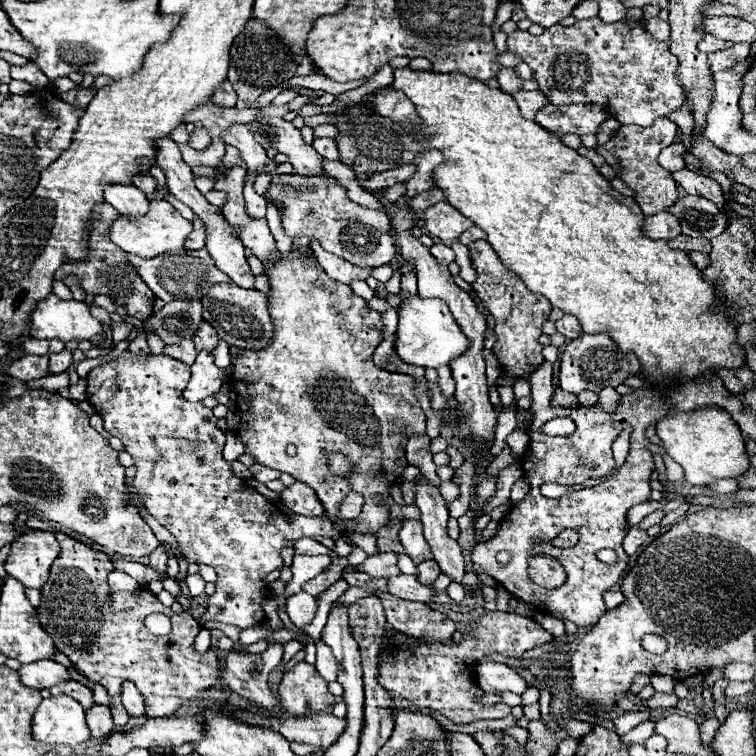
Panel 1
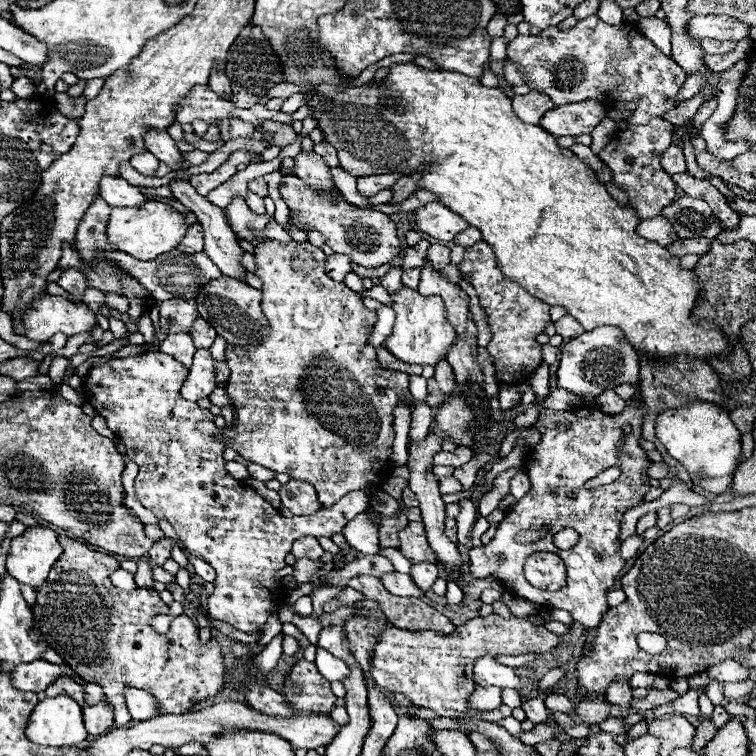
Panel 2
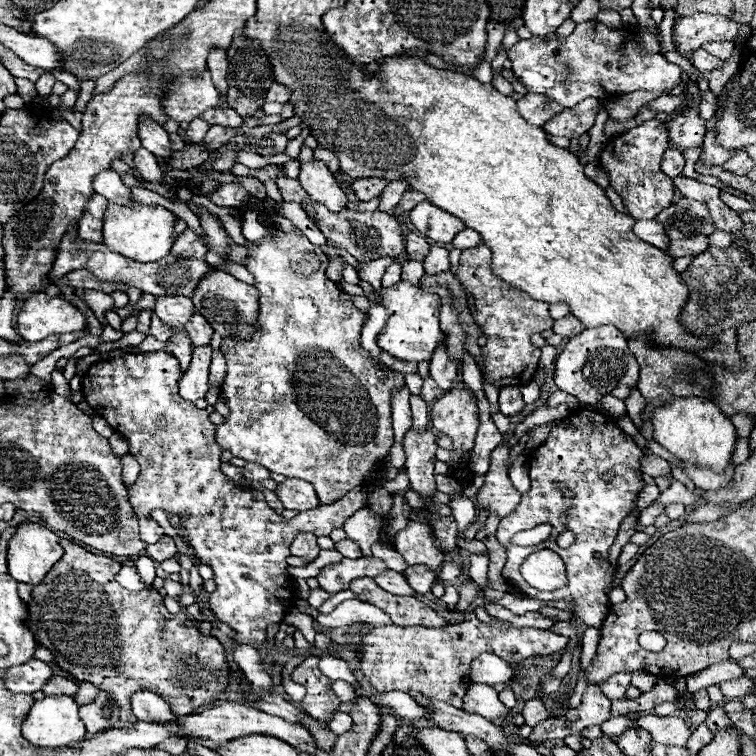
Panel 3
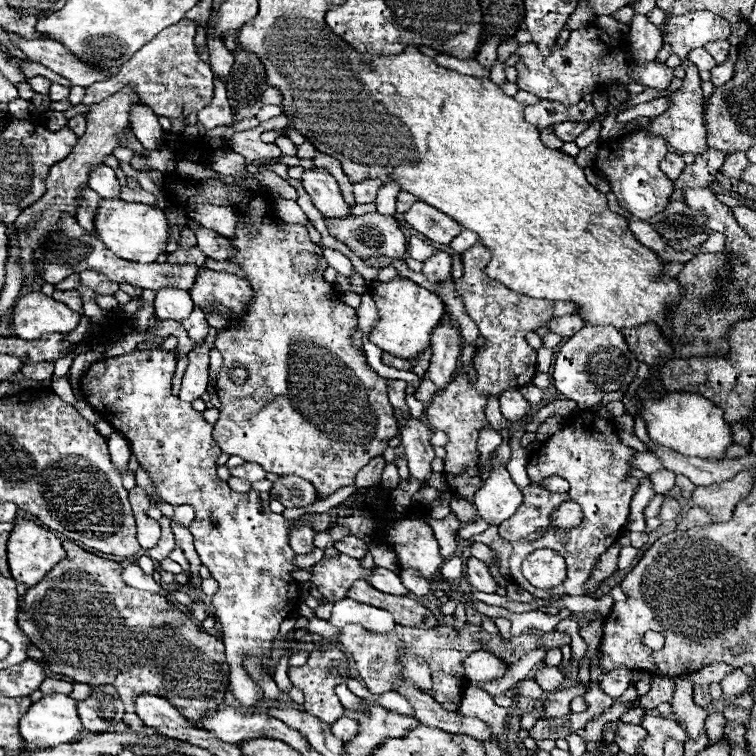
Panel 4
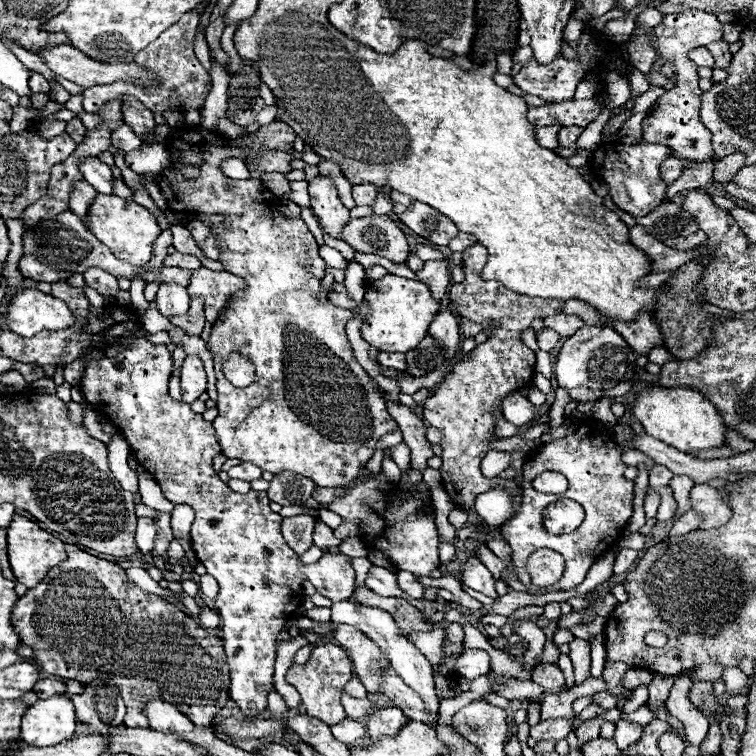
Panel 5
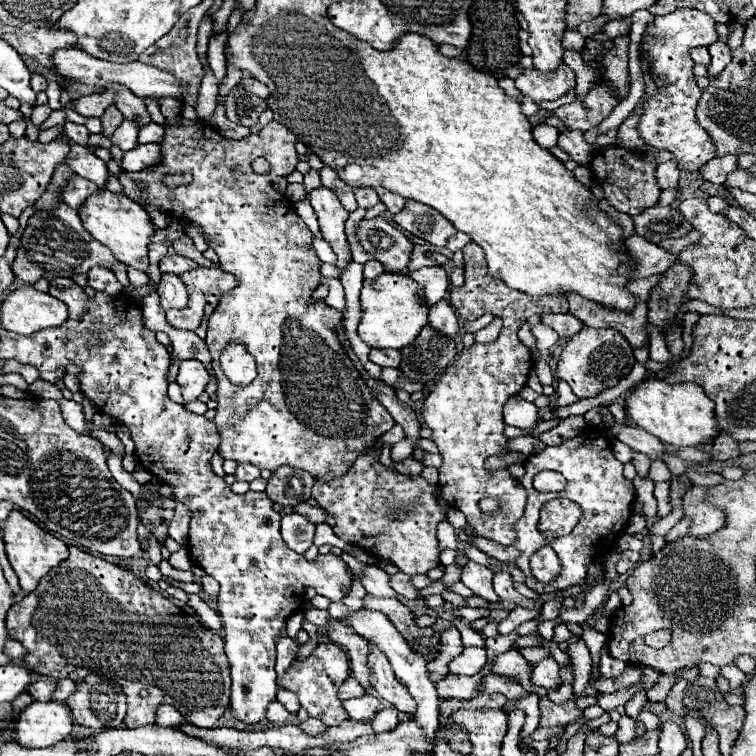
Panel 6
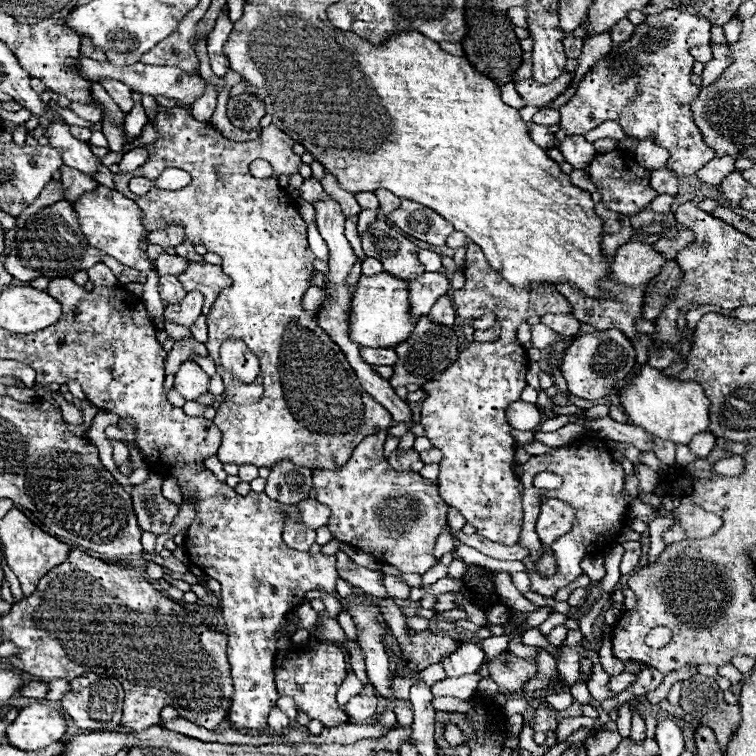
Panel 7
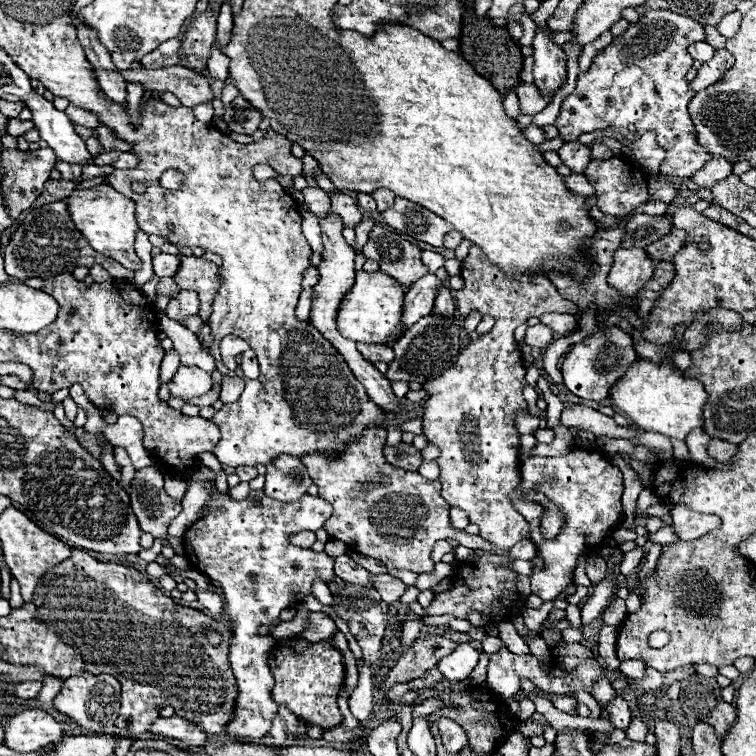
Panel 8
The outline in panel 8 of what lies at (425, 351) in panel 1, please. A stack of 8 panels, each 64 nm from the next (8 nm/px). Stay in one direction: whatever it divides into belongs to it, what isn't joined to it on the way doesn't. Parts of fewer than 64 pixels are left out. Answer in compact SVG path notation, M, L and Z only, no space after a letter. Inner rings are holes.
M356 272L356 284L346 294L346 302L338 310L338 328L346 338L364 344L388 344L398 340L406 328L402 324L404 288L384 272Z

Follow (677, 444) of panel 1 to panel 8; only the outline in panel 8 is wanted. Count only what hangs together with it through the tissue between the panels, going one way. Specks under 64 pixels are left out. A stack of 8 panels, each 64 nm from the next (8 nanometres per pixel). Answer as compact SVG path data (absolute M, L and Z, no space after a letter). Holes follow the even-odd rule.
M646 358L636 360L634 366L630 366L630 370L614 384L610 396L616 404L616 410L646 432L658 432L668 438L686 440L692 430L704 426L702 408L708 402L708 394L704 392L702 382L682 378L682 372L676 370L670 360L664 360L660 366Z

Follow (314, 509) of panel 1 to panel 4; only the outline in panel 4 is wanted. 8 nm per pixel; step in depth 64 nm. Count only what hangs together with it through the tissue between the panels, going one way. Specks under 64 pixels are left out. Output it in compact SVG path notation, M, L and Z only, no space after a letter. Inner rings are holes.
M278 478L270 496L282 502L286 508L306 508L316 502L316 490L304 478Z

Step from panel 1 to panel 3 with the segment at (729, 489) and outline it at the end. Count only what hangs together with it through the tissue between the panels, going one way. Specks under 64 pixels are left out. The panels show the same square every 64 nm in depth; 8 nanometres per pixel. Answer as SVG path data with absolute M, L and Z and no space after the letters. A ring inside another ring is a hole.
M680 462L680 466L686 470L690 480L702 490L718 490L718 488L726 486L726 482L730 482L732 474L734 474L734 464L730 464L728 470L724 470L722 474L710 474L710 470L706 470L704 466L696 468L696 466L686 466L684 462Z

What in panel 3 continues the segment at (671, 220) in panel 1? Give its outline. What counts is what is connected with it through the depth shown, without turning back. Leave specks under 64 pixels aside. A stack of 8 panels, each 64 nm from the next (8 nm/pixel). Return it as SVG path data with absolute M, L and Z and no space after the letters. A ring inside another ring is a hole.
M636 220L634 224L634 234L642 238L644 242L652 242L652 246L658 246L660 250L668 250L670 238L666 236L664 224L658 220Z

